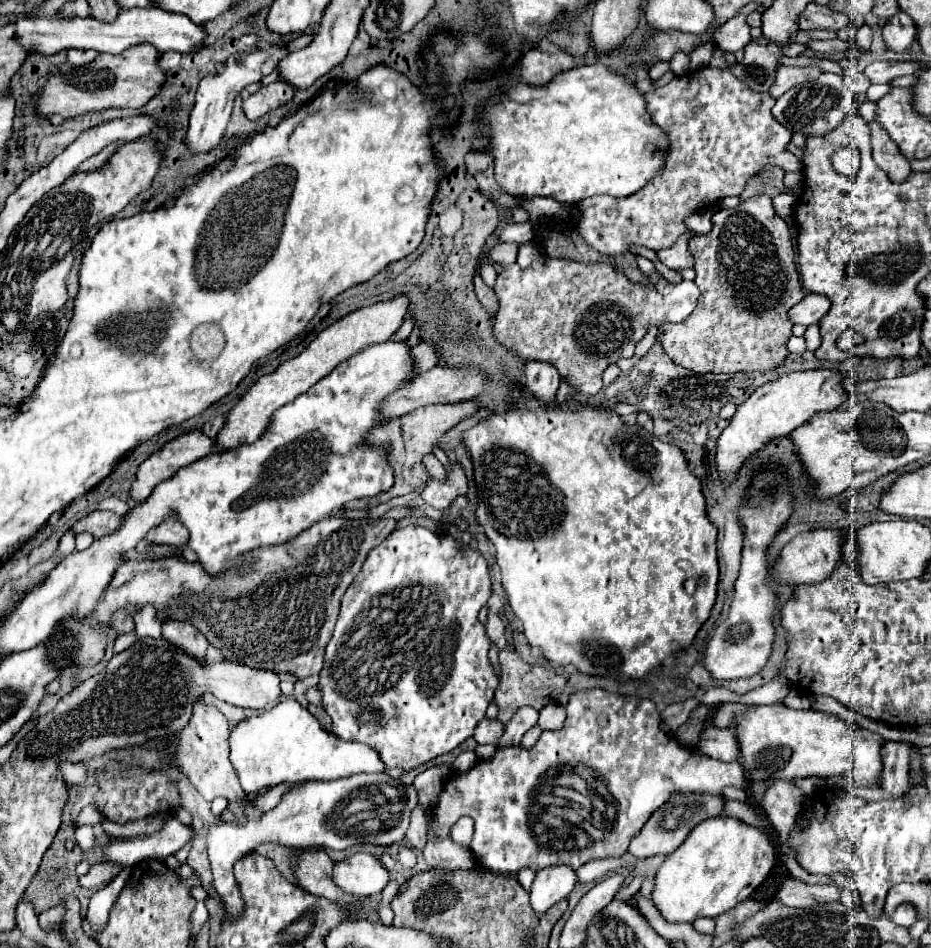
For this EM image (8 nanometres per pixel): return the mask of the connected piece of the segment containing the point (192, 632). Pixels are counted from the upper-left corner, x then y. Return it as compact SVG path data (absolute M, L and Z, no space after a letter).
M166 621L162 625L162 637L176 645L182 653L188 653L192 659L200 661L200 665L204 665L206 659L206 637L190 623L180 623L180 621Z

